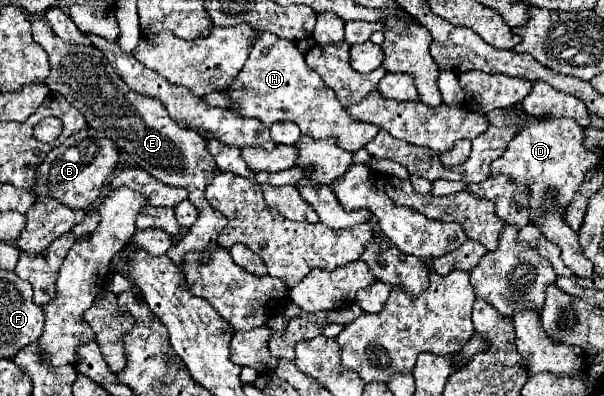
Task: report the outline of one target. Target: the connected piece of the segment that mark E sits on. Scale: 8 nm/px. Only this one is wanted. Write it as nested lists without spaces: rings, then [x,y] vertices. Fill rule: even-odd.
[[[44,20],[32,22],[32,36],[48,52],[50,74],[46,78],[46,86],[52,92],[62,94],[70,104],[74,104],[74,108],[84,114],[90,128],[94,128],[96,132],[104,132],[150,176],[162,180],[168,186],[188,190],[188,200],[196,206],[198,220],[194,228],[190,228],[188,234],[166,252],[166,256],[184,274],[184,256],[188,252],[208,256],[214,248],[220,246],[216,238],[228,224],[228,220],[206,200],[204,190],[220,172],[214,156],[206,148],[206,140],[198,132],[174,124],[162,102],[132,92],[98,48],[64,42]]]

